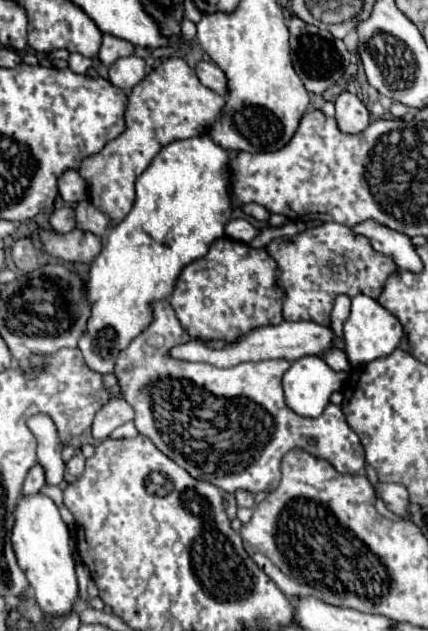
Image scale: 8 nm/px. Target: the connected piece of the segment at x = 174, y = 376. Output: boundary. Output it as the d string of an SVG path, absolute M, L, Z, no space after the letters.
M164 299L164 301L156 301L152 309L154 309L154 321L152 321L152 325L150 325L148 329L144 329L144 331L128 345L128 349L124 349L124 351L118 355L114 373L116 373L118 381L120 381L120 389L124 391L124 399L126 399L126 401L134 407L134 411L136 411L136 417L134 417L136 429L138 429L142 435L146 435L164 455L168 455L174 463L178 463L182 469L186 469L194 479L208 481L208 483L216 485L218 489L222 489L224 493L236 493L238 489L248 491L248 493L252 493L252 495L256 495L256 493L260 493L260 491L274 491L274 489L278 487L278 481L280 481L280 475L278 475L280 459L284 457L284 453L288 453L290 449L296 449L296 447L306 449L306 451L310 451L310 453L316 455L316 457L328 459L328 461L332 463L332 467L334 467L338 473L344 473L344 475L358 475L358 473L362 473L362 469L364 469L364 449L362 449L362 443L360 443L358 435L354 433L354 429L350 429L350 425L346 425L346 417L344 417L340 405L334 405L334 403L330 402L330 405L324 409L324 413L322 413L320 417L308 419L308 417L296 415L296 413L294 413L292 409L288 409L288 405L284 403L284 393L282 393L280 381L282 381L282 375L284 375L284 373L288 371L288 367L290 367L288 361L284 361L284 359L246 361L246 363L240 363L240 365L230 367L230 369L218 369L218 367L208 365L208 363L178 361L178 359L174 359L174 357L170 357L168 351L170 351L174 345L182 345L182 341L194 341L194 337L190 337L190 335L182 329L182 325L180 325L180 321L178 321L174 309L172 309L172 305L170 305L166 299Z

